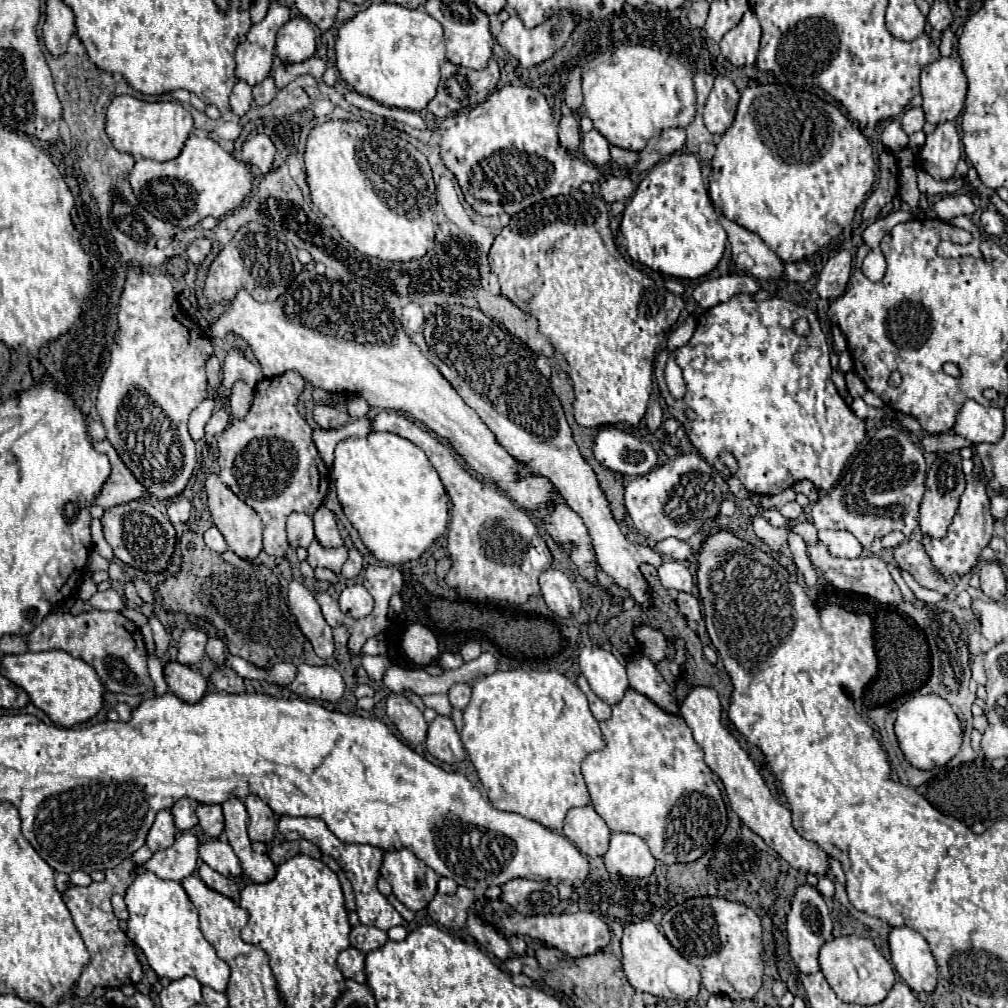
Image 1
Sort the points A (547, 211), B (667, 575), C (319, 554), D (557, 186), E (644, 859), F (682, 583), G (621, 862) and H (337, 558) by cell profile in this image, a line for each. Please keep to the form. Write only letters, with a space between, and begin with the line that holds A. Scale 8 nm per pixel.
A
B F
C H
D
E G

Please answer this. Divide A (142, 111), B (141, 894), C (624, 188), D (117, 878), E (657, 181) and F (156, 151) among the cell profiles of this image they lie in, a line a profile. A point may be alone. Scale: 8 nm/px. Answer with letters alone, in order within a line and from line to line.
A F
B
C
D
E

